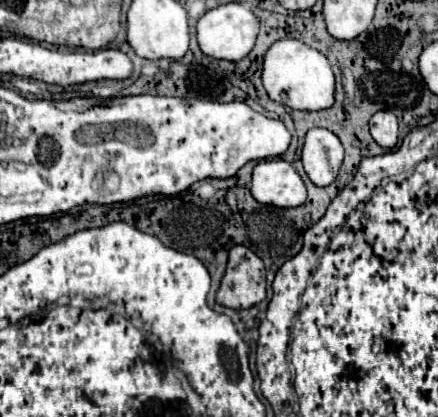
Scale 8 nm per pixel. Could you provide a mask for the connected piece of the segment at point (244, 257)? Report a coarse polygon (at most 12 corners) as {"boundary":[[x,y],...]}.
{"boundary":[[232,246],[216,292],[224,308],[266,298],[264,262]]}

